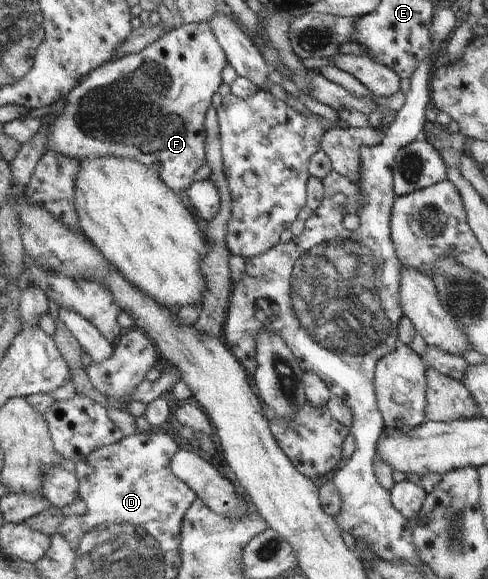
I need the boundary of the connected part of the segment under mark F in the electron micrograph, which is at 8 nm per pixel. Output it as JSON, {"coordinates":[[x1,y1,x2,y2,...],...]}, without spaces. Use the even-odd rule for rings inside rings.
{"coordinates":[[210,22,183,24,165,33,138,53,102,64,89,73,66,98,61,115,50,127,51,144,61,154,78,159,114,156,135,159,155,168,176,193,189,190,195,172,207,165,206,114,213,96,223,86,223,68,230,64]]}

